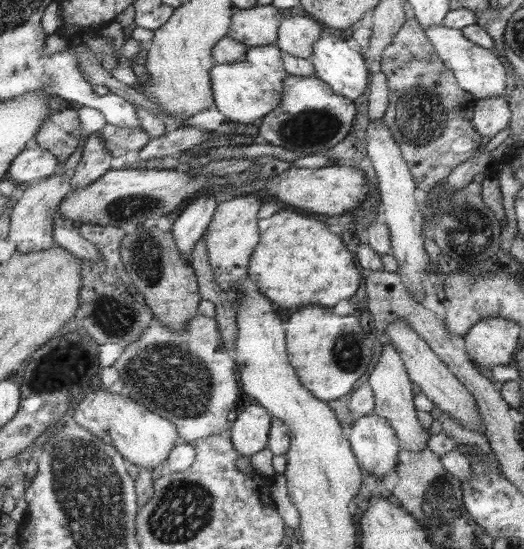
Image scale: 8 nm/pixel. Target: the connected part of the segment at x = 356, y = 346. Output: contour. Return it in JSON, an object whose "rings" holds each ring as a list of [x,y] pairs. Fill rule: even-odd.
{"rings":[[[305,306],[297,314],[293,314],[287,322],[286,344],[290,364],[298,371],[298,376],[307,390],[316,398],[327,403],[331,400],[339,400],[341,396],[349,394],[355,388],[355,382],[367,374],[367,368],[373,358],[373,350],[368,342],[363,334],[363,328],[357,320],[357,314],[337,316],[327,306]]]}

